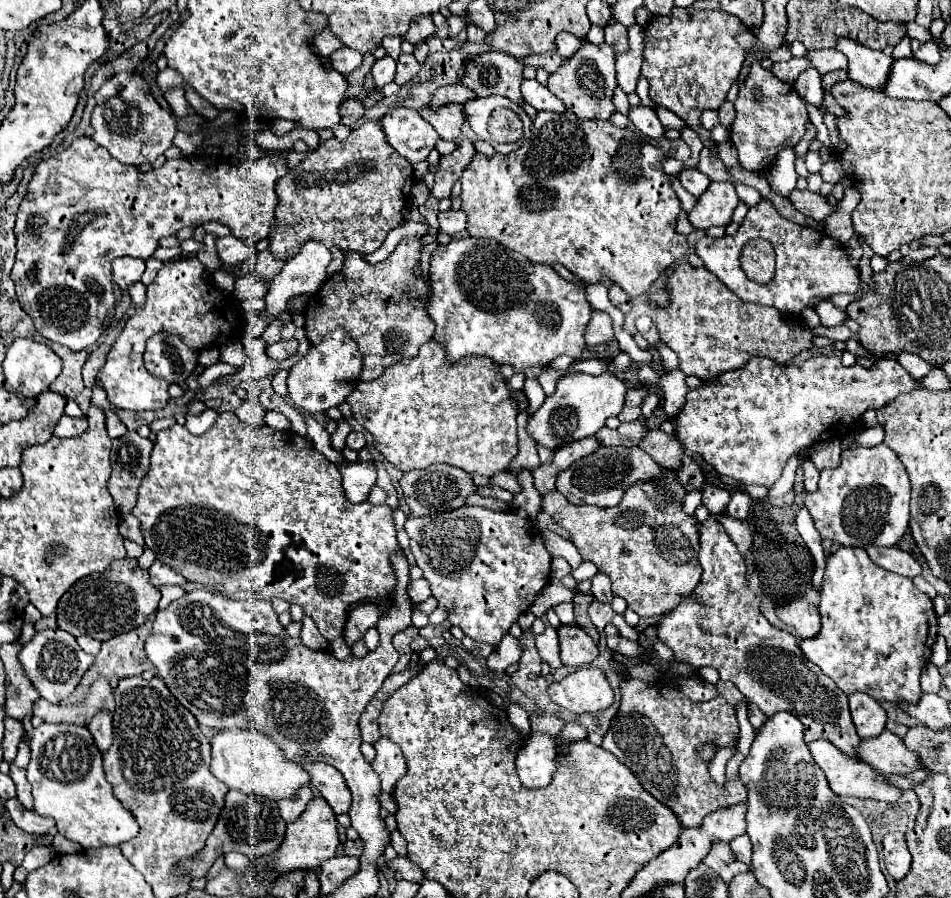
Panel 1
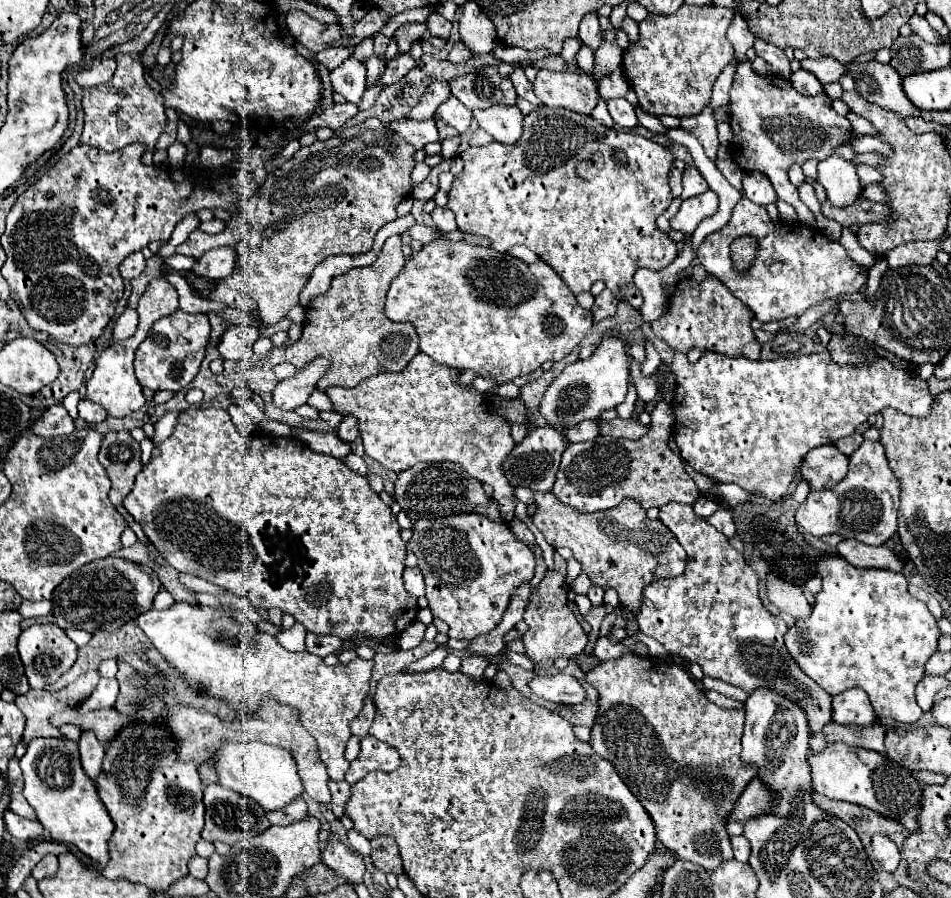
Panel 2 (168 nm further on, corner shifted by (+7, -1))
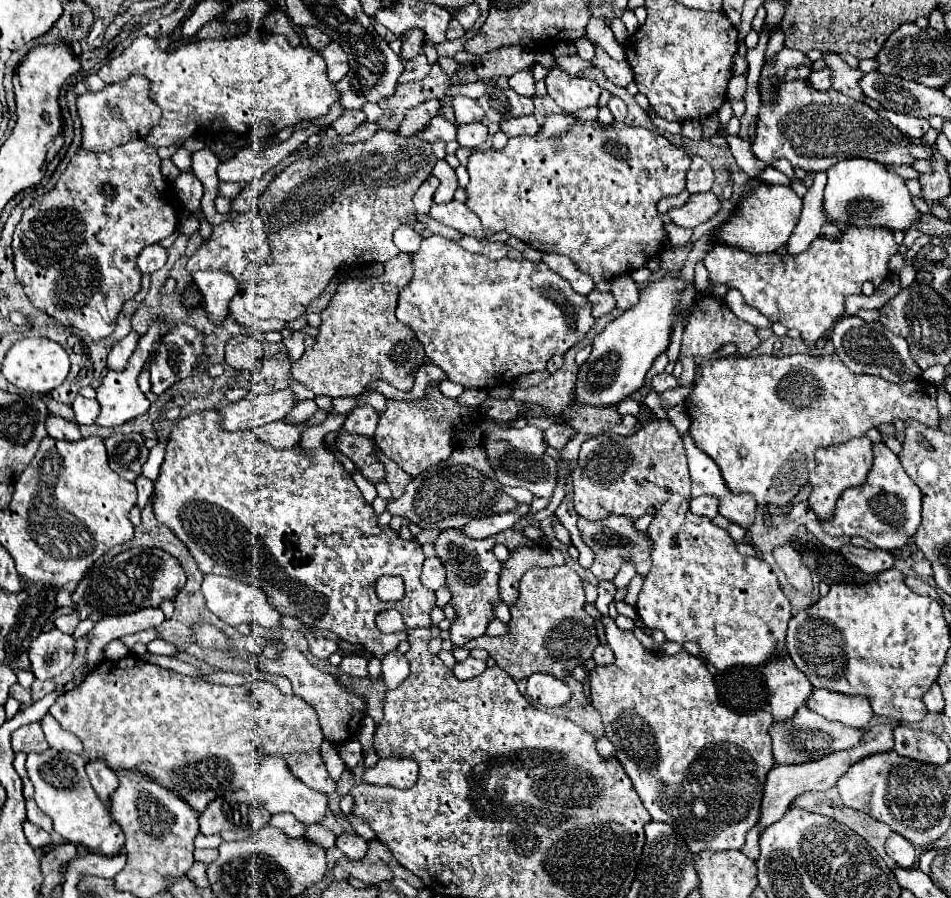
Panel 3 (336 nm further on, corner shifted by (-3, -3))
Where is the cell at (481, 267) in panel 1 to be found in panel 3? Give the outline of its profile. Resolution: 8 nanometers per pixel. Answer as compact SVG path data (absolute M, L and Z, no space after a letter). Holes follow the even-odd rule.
M442 235L422 239L412 261L414 277L400 291L398 321L414 331L416 339L424 345L426 357L436 363L450 381L464 387L492 389L512 385L514 379L524 373L544 371L550 357L564 355L570 347L580 343L594 325L588 299L576 293L564 277L544 263L508 257L492 261L484 255L464 251Z

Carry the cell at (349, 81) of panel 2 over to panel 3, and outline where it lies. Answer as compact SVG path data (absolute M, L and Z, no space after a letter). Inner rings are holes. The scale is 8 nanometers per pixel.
M249 29L234 37L224 35L220 39L189 42L174 53L161 50L157 44L149 36L134 39L122 55L110 59L74 87L82 95L122 81L130 73L148 77L152 95L162 107L160 125L146 137L154 147L182 143L203 127L216 131L232 129L238 135L246 135L246 141L268 138L288 125L326 115L332 103L339 100L336 85L328 81L326 63L320 53L308 47L292 47L278 33Z

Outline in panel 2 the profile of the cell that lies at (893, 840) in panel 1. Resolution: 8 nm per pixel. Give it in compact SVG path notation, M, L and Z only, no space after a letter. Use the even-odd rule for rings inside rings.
M874 835L872 837L872 851L876 861L880 861L880 865L886 871L896 871L900 865L900 849L896 847L894 841L890 841L886 835Z

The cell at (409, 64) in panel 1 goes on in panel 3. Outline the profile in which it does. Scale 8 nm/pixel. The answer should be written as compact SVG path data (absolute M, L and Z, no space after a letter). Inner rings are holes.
M418 55L410 61L404 61L404 73L400 75L400 83L408 83L408 81L418 81L424 79L430 71L430 65L426 61L426 55Z

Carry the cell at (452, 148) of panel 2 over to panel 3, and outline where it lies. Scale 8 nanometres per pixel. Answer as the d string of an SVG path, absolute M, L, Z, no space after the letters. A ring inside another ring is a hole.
M470 123L470 125L458 125L458 137L456 141L460 143L460 147L478 147L486 141L488 137L488 129L482 123Z

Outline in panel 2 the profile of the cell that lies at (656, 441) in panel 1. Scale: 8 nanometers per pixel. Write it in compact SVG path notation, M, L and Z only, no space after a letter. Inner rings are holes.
M598 419L598 427L600 427L600 435L610 435L614 439L620 439L620 437L626 437L626 439L640 439L642 433L648 431L646 425L642 425L640 421L634 421L634 419L612 419L612 421L604 421L604 419Z

